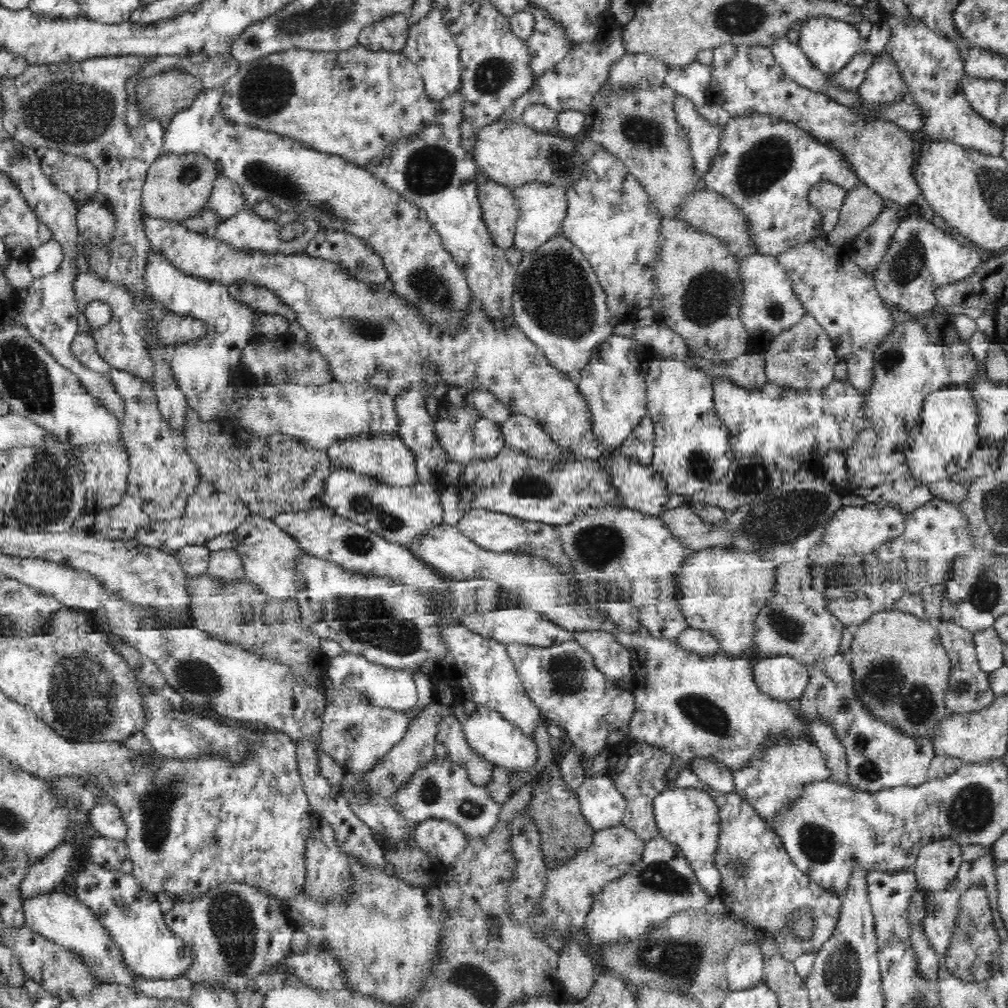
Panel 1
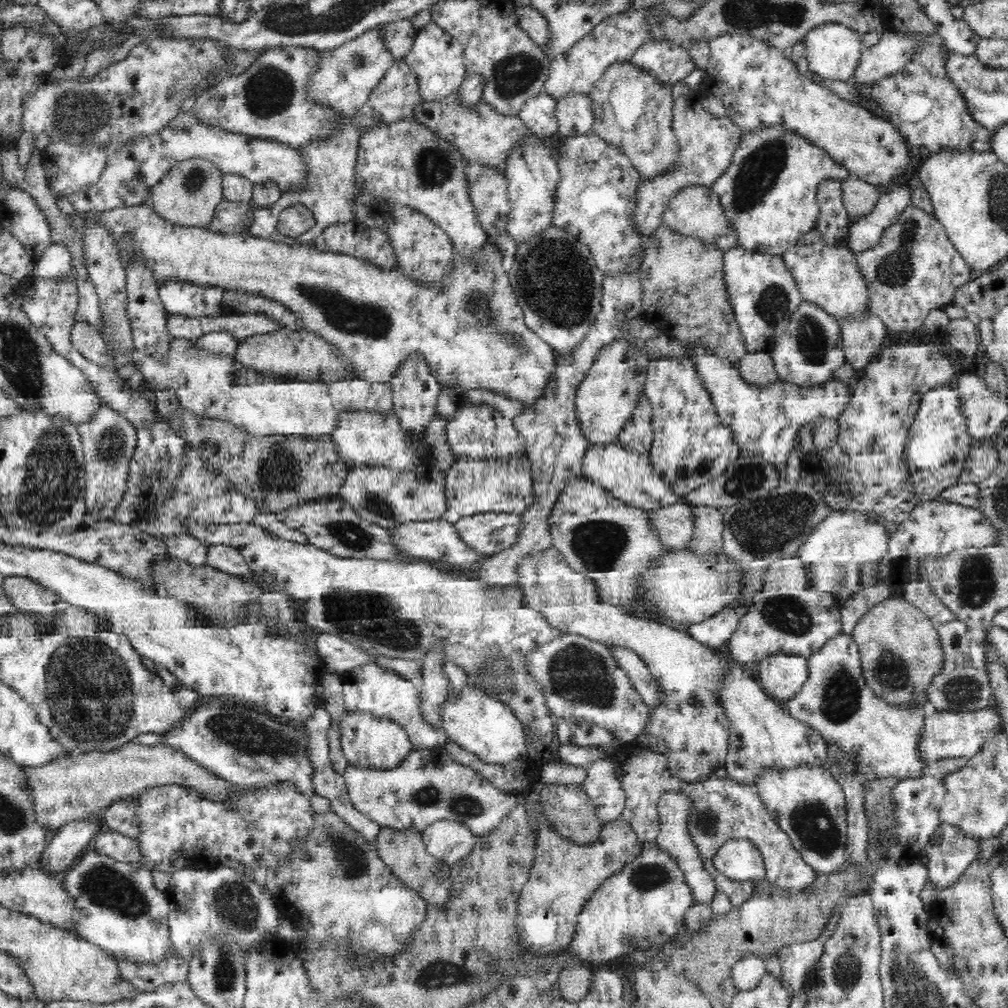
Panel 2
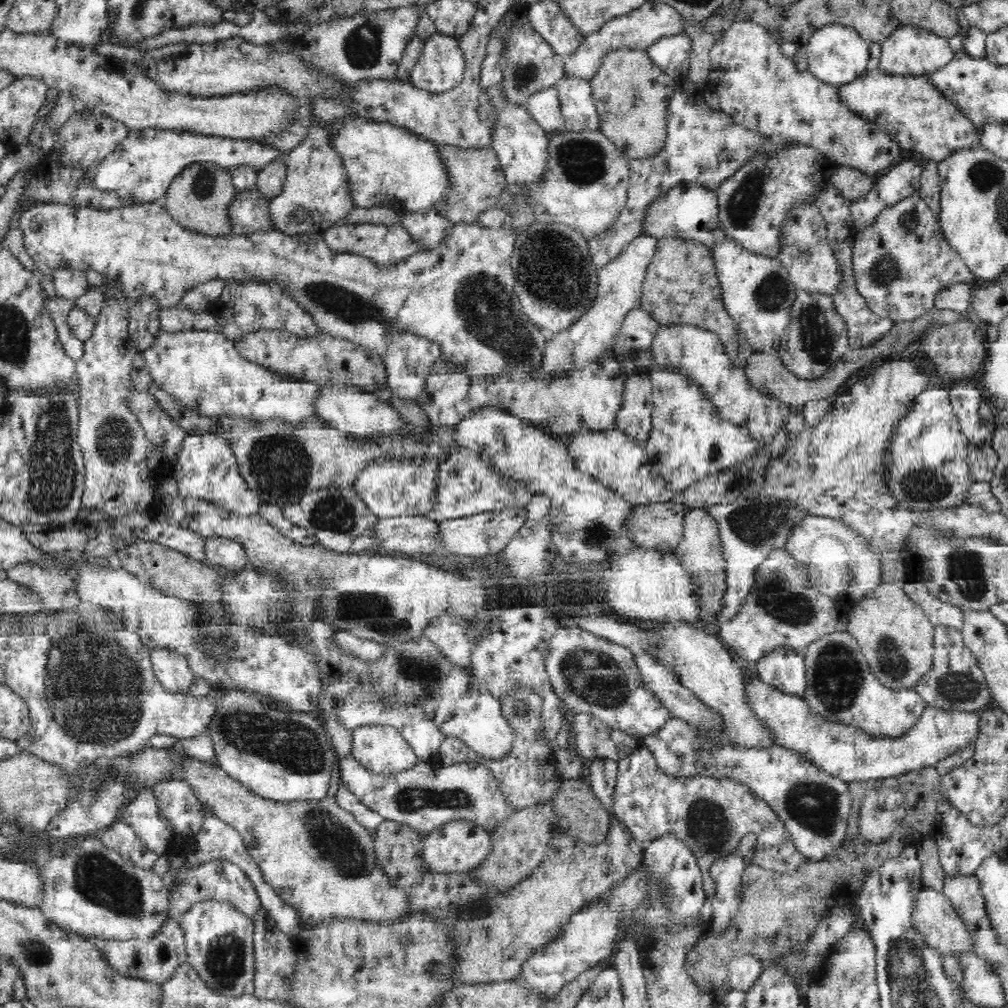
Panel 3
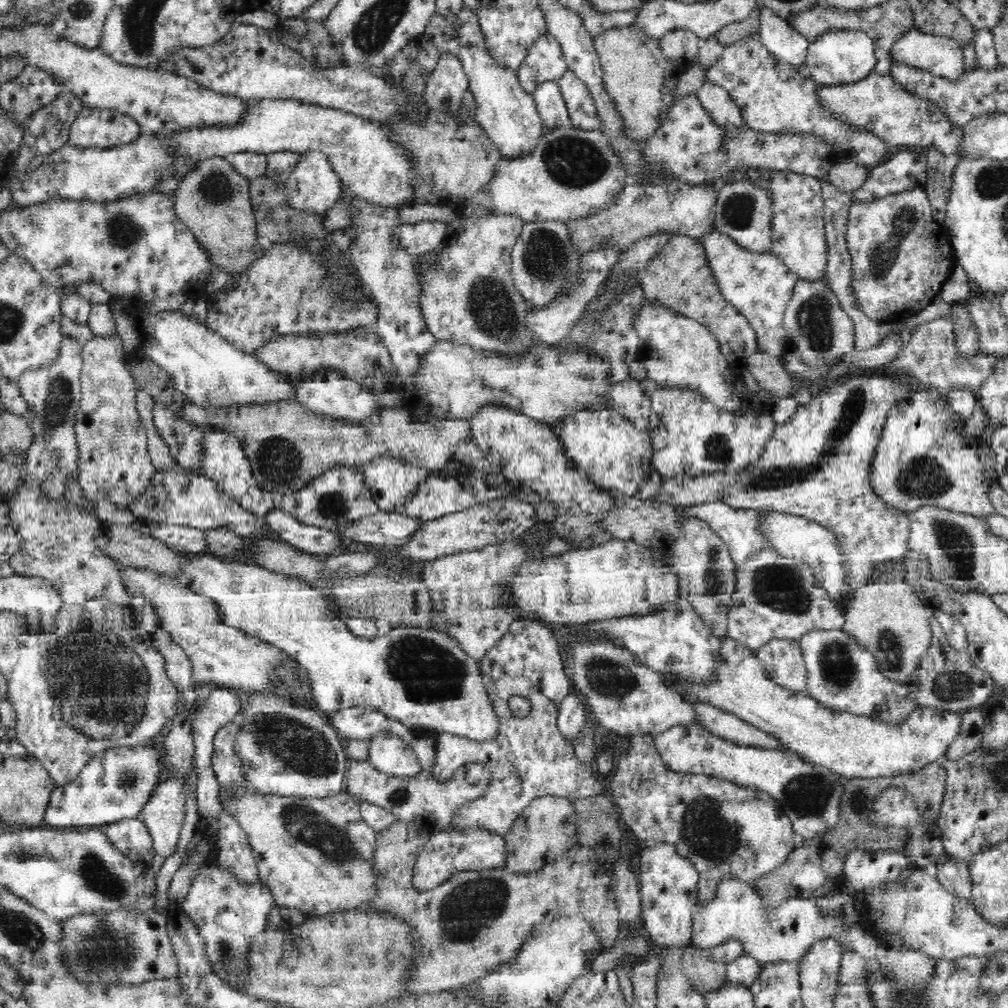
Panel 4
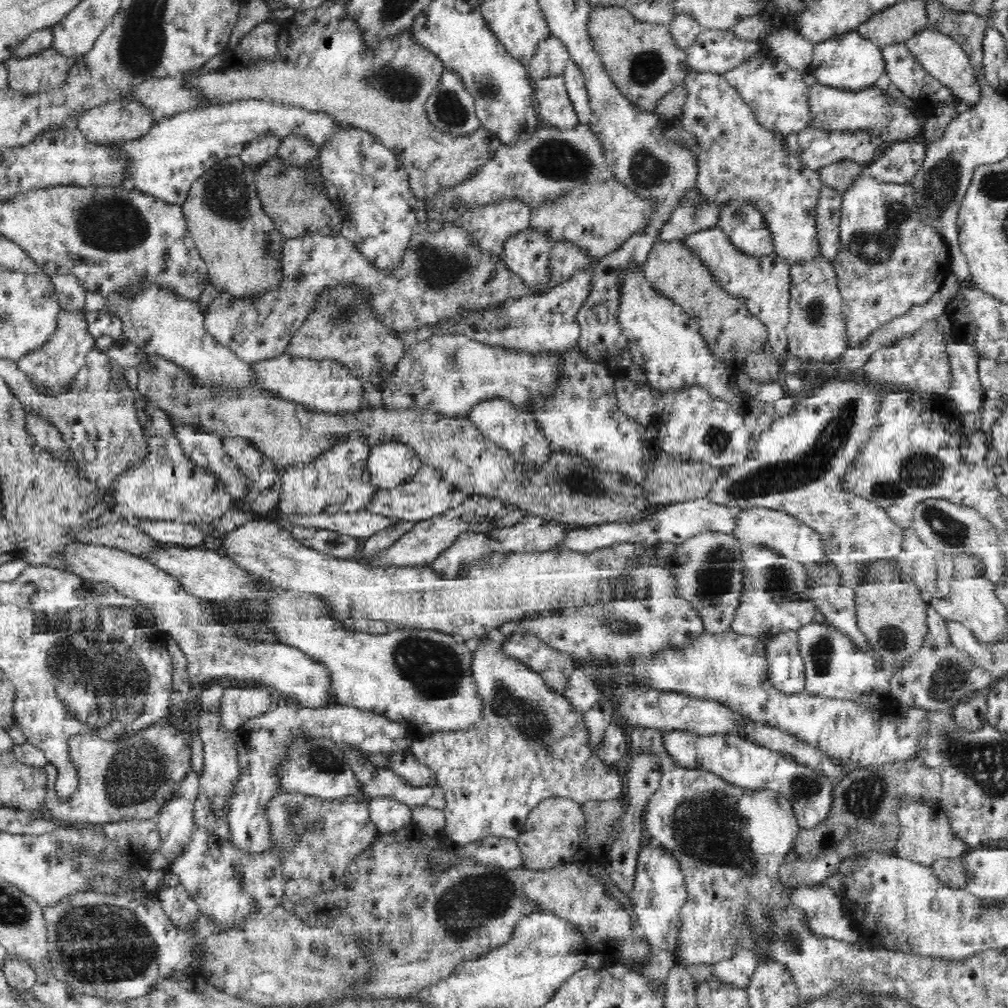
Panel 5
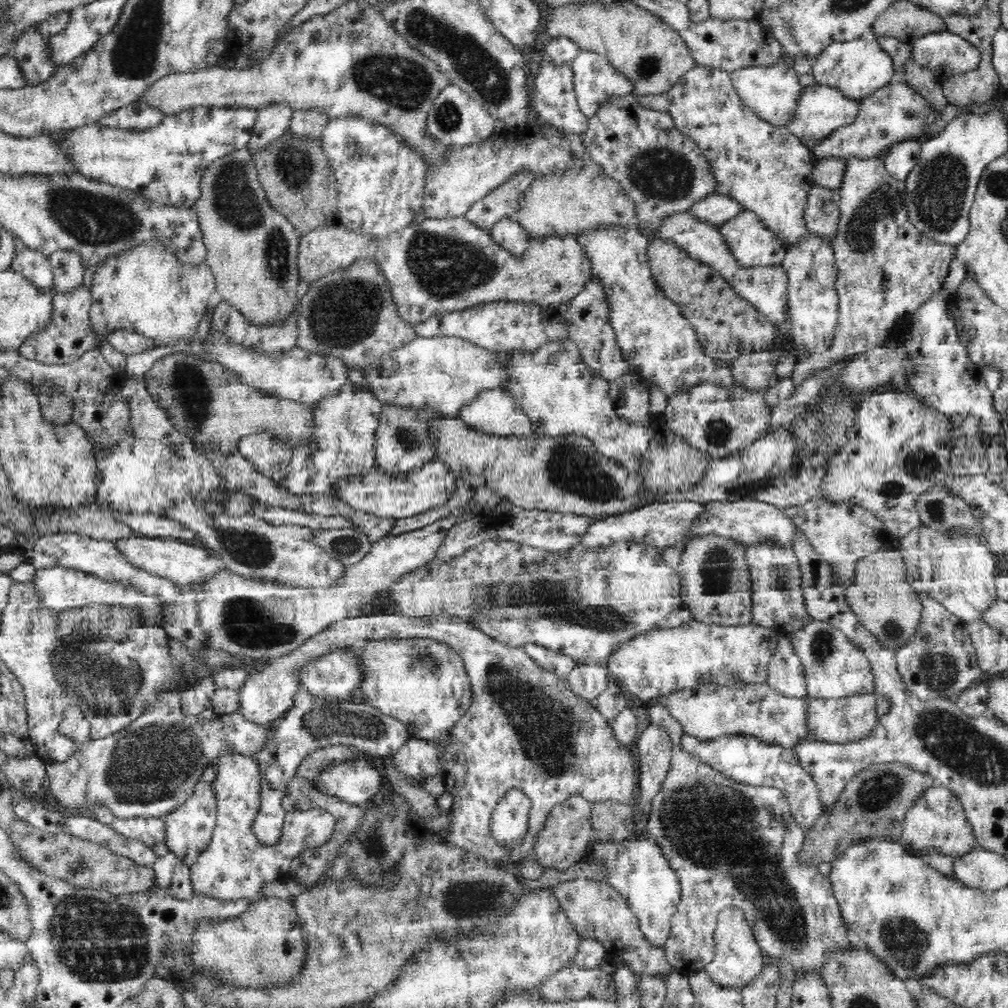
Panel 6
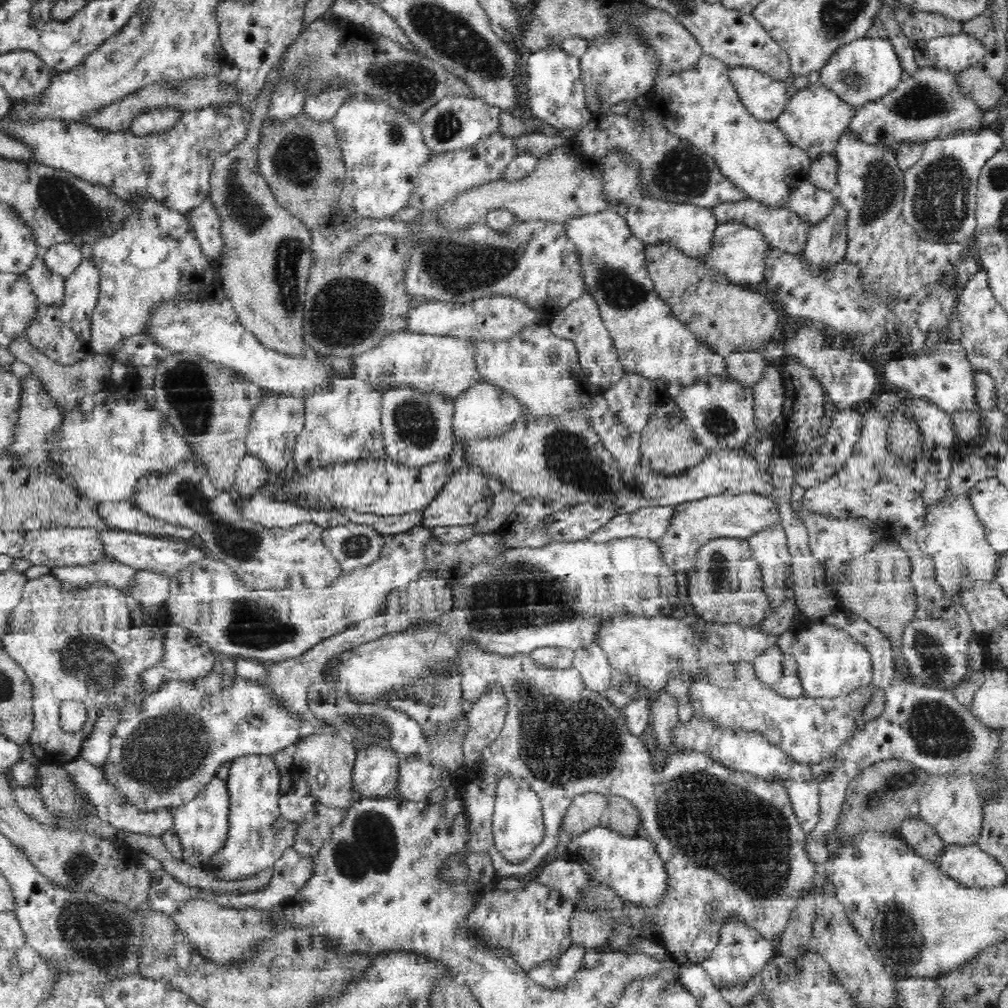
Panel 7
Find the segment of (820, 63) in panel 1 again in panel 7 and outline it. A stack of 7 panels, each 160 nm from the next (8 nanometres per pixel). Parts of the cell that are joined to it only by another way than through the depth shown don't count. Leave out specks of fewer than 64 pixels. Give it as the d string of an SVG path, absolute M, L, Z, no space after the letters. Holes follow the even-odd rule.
M866 37L838 48L830 62L819 71L819 81L850 107L860 108L894 91L902 83L902 74L904 67L894 43L888 37Z

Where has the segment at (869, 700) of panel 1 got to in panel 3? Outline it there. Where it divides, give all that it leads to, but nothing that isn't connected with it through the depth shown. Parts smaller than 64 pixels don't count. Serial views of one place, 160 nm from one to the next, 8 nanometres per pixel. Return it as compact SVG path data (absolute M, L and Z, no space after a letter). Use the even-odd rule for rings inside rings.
M880 584L852 608L846 620L845 630L854 636L866 655L870 671L886 687L914 689L915 684L931 669L935 627L923 609L905 592L904 587Z

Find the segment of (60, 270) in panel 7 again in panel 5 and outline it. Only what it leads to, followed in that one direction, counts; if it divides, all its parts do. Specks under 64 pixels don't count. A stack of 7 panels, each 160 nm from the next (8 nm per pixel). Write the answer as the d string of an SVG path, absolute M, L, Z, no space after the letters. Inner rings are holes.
M58 271L49 277L54 287L61 309L84 308L86 287L80 283L80 279L70 272Z

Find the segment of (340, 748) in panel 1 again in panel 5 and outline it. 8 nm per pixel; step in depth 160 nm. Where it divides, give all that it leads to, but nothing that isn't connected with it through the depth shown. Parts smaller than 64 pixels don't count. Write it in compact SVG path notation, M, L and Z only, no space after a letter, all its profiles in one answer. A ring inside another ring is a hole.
M407 749L390 754L390 770L400 775L410 786L436 786L436 773L424 764L420 764Z

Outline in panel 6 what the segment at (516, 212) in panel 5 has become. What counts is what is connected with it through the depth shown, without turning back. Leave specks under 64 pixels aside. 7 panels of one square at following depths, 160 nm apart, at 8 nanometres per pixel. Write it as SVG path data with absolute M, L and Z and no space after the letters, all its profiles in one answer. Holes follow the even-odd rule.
M520 170L518 174L512 175L490 194L475 202L464 218L488 231L491 231L492 226L504 216L510 216L513 220L518 221L515 212L517 200L536 177L532 172L527 172L527 170L521 172Z

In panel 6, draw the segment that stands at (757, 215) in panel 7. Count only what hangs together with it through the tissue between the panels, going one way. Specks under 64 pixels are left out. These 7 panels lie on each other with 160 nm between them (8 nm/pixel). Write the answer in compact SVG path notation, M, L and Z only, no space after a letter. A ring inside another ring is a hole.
M724 193L710 194L690 208L690 211L694 211L701 220L706 220L718 228L727 221L741 216L744 210L746 207L742 203Z

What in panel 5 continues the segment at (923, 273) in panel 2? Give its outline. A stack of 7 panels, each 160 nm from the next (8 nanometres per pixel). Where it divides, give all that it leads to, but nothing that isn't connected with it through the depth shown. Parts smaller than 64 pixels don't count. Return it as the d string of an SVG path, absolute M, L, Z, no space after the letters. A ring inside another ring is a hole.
M866 168L857 174L843 192L839 228L839 249L833 258L833 265L843 302L847 348L856 348L866 342L874 330L910 312L913 306L922 306L928 302L940 290L949 273L951 254L938 233L920 223L913 201L913 188L906 184L879 181Z

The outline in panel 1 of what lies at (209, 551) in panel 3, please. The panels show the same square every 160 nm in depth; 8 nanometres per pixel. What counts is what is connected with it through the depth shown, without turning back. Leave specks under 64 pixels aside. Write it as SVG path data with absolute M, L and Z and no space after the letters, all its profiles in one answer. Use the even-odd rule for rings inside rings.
M234 549L210 551L207 573L223 582L238 582L245 579L242 555Z

